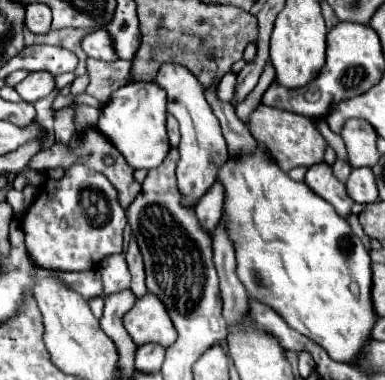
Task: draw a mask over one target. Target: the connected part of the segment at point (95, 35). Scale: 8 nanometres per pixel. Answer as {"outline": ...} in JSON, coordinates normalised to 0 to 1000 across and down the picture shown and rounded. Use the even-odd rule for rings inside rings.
{"outline":[[[249,76],[239,87],[229,87],[213,103],[213,134],[239,150],[239,155],[260,155],[260,161],[301,161],[301,139],[291,118],[291,97],[281,92],[275,76]]]}

